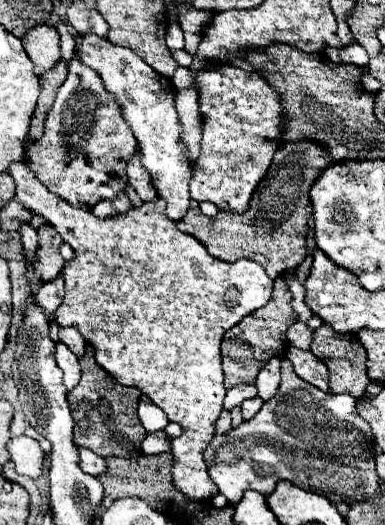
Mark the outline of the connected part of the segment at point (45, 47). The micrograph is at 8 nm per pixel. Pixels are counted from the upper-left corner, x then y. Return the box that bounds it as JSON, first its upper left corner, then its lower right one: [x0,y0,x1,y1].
[23,25,61,75]

